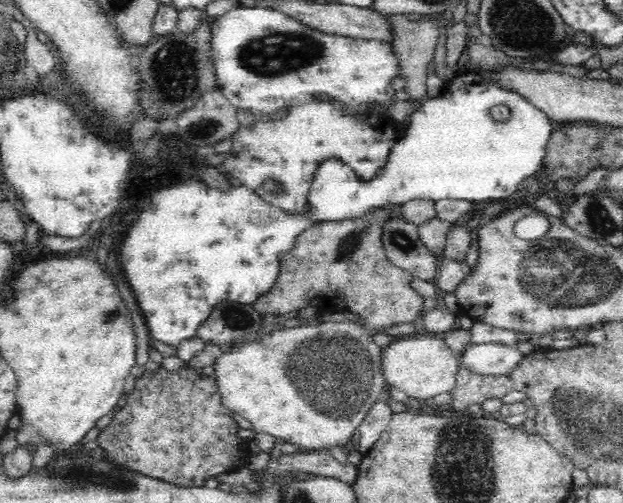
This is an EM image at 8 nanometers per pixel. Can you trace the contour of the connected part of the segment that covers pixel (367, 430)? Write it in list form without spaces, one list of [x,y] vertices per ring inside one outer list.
[[[379,400],[369,410],[368,415],[358,428],[357,434],[360,436],[359,452],[366,455],[369,450],[378,442],[378,438],[386,431],[395,413],[388,404]]]

